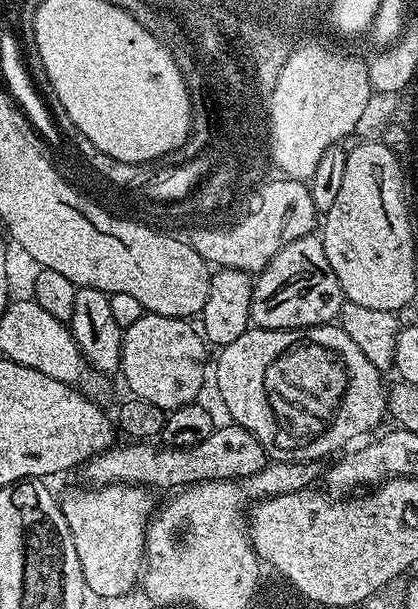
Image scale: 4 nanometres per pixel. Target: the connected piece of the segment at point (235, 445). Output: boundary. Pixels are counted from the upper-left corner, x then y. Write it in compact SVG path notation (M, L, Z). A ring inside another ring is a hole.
M232 422L226 428L214 427L203 442L190 448L158 447L158 452L149 442L125 442L125 445L108 448L92 456L83 465L83 473L90 485L140 484L150 490L173 488L184 490L191 484L202 484L204 480L244 480L245 477L263 470L267 457L263 446L247 430Z

